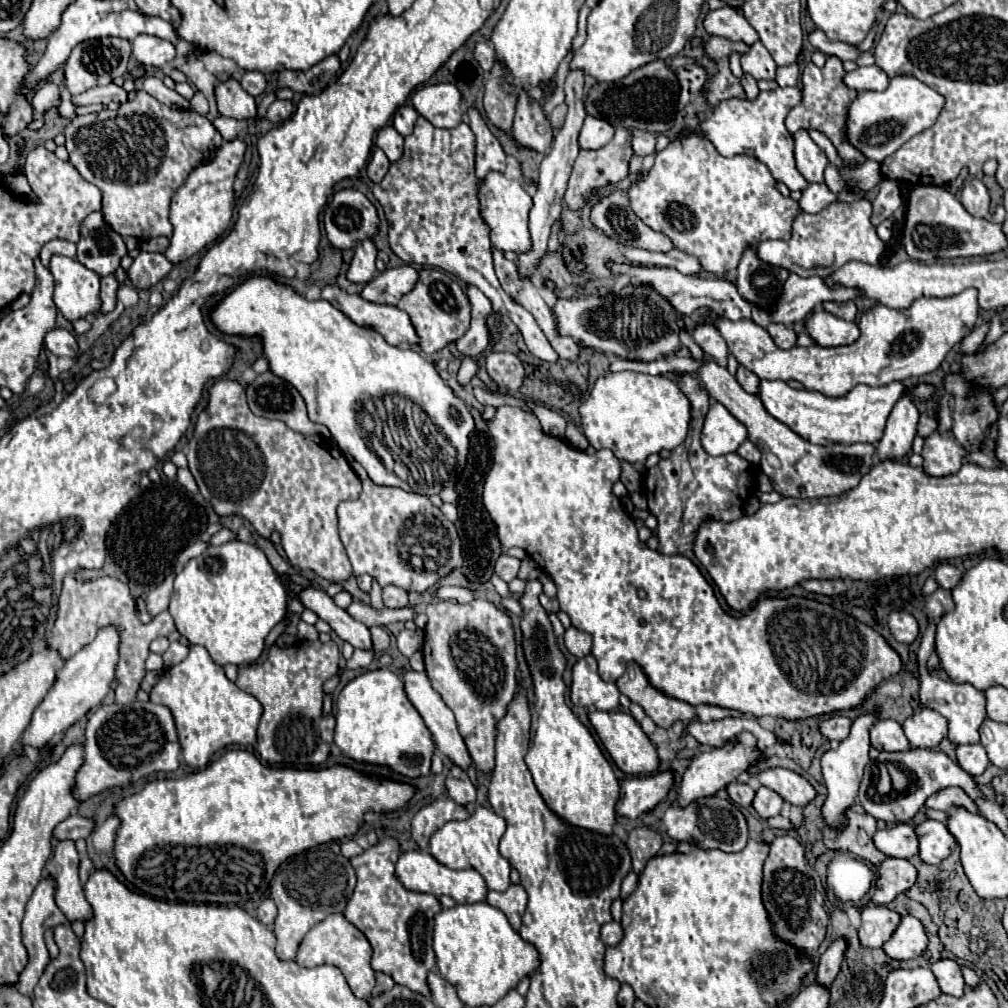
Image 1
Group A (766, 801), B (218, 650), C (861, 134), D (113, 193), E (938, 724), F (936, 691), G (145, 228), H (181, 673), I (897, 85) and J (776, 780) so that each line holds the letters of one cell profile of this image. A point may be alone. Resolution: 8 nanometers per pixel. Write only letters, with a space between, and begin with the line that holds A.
A
B
C I
D G
E
F
H
J

